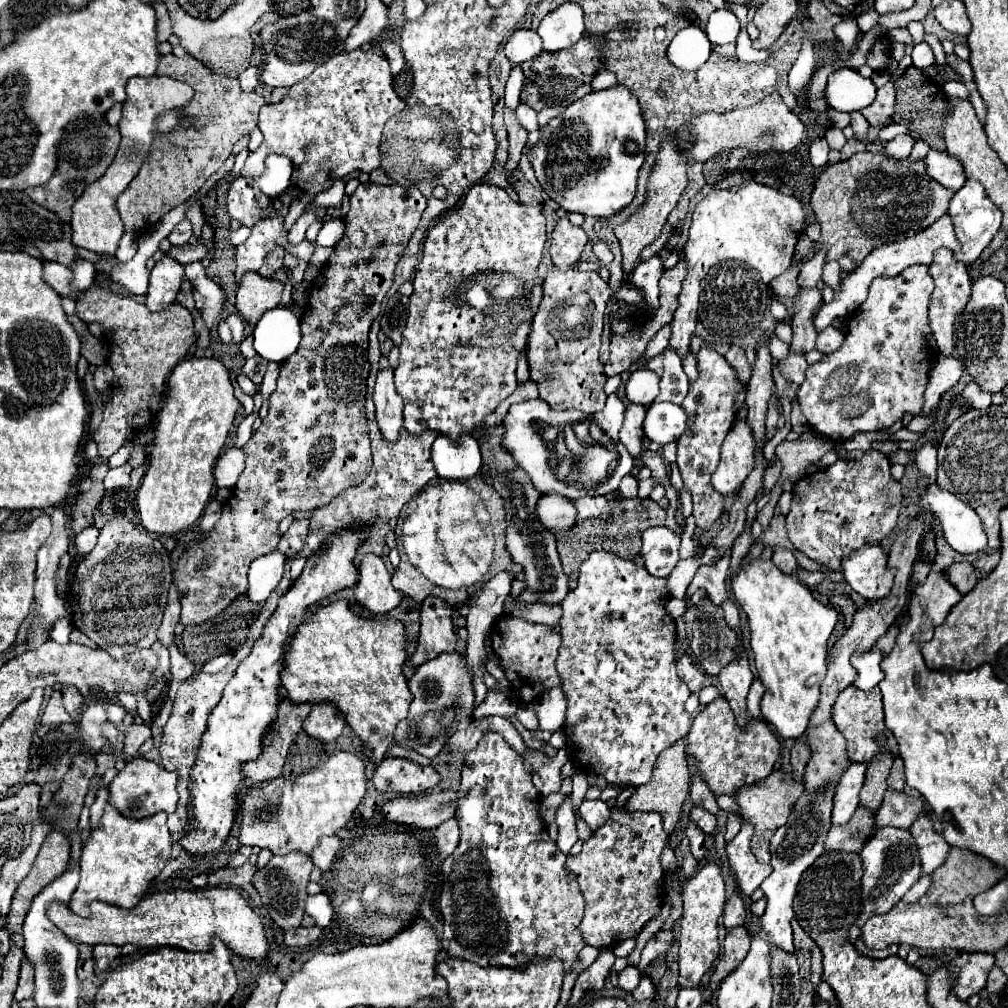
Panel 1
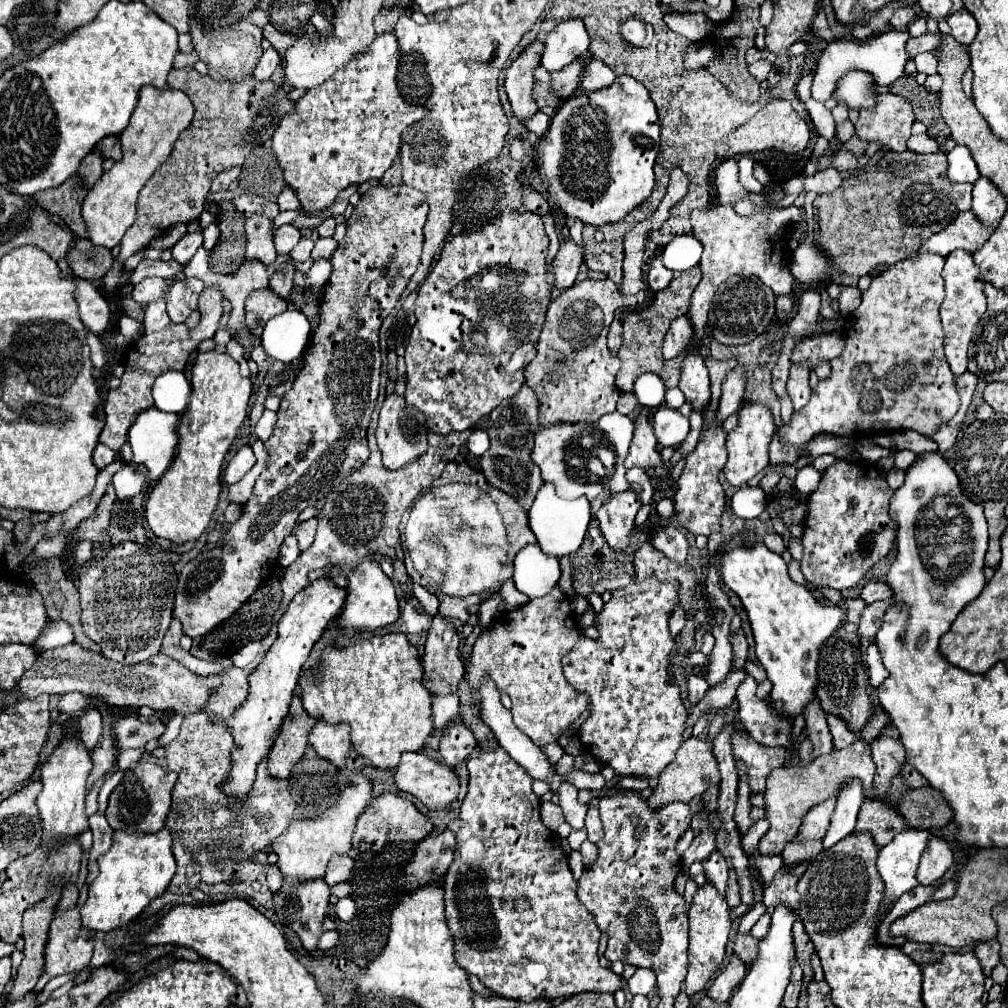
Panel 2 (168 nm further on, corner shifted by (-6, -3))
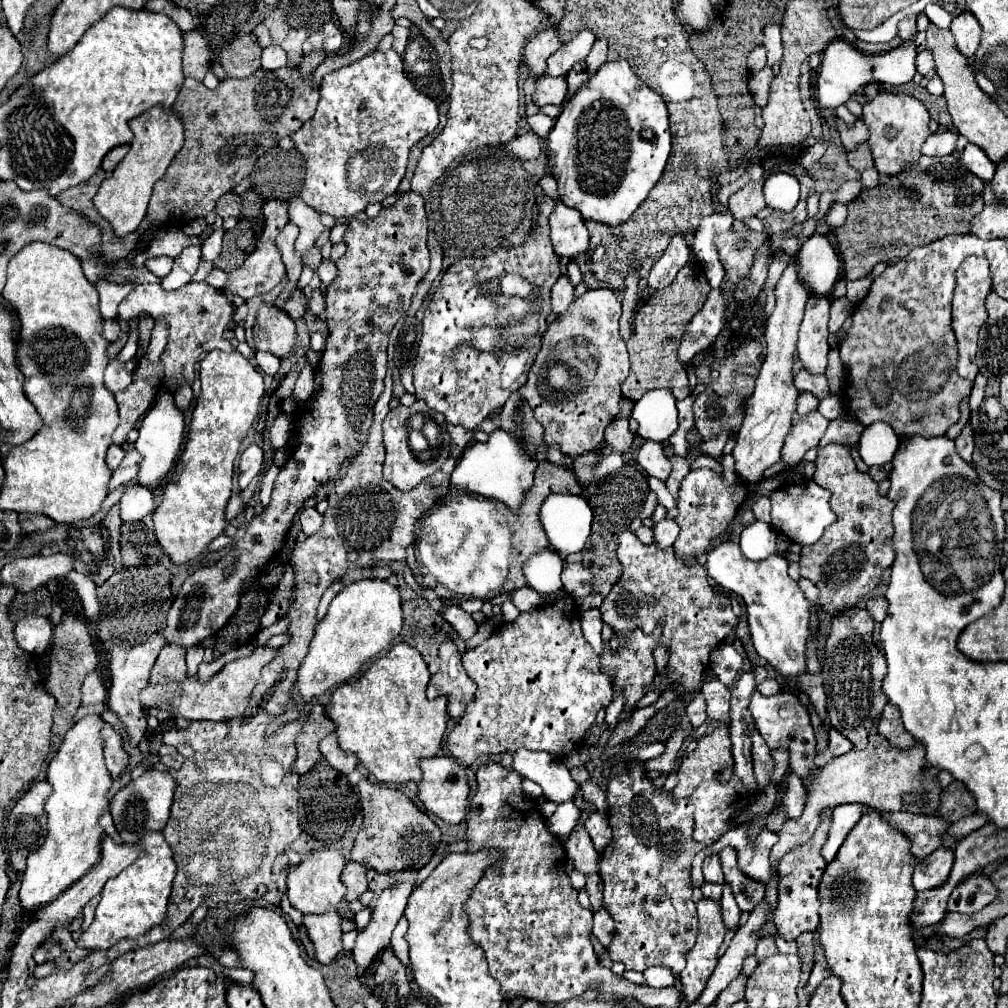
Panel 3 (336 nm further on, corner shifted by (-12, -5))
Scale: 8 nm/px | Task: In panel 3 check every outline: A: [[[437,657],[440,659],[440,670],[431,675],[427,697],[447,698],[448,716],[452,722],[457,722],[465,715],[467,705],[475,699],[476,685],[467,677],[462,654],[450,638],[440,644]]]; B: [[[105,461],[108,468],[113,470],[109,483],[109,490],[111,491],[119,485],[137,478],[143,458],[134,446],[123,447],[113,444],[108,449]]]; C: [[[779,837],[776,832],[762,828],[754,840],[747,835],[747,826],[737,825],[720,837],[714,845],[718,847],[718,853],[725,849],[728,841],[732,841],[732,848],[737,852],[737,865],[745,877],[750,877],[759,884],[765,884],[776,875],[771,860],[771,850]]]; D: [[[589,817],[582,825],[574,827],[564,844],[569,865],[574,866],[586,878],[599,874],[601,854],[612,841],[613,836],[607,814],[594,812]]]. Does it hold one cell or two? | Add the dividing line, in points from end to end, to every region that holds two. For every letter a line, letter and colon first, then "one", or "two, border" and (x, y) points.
A: one
B: two, border (126, 447), (123, 457), (114, 470)
C: one
D: two, border (583, 825), (592, 846), (600, 854)

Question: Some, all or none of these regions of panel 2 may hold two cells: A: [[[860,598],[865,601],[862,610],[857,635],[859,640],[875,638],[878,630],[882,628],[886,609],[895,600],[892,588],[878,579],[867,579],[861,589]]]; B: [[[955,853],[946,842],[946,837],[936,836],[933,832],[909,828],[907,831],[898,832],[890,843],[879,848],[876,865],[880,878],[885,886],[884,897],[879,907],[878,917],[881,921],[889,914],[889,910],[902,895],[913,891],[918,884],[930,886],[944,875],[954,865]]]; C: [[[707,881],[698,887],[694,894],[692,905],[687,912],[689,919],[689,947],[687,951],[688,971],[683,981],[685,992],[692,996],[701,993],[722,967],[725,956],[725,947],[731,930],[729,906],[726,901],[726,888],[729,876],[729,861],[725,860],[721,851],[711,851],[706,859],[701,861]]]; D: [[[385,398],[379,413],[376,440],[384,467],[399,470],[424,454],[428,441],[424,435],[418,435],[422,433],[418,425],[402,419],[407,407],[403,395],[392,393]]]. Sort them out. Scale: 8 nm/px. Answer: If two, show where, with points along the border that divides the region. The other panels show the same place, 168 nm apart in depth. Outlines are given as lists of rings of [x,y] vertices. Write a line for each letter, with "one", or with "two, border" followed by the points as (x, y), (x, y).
A: two, border (893, 596), (879, 600), (865, 604)
B: two, border (933, 833), (927, 839), (919, 858), (916, 870), (916, 877), (919, 883)
C: two, border (707, 880), (715, 887), (724, 896)
D: one

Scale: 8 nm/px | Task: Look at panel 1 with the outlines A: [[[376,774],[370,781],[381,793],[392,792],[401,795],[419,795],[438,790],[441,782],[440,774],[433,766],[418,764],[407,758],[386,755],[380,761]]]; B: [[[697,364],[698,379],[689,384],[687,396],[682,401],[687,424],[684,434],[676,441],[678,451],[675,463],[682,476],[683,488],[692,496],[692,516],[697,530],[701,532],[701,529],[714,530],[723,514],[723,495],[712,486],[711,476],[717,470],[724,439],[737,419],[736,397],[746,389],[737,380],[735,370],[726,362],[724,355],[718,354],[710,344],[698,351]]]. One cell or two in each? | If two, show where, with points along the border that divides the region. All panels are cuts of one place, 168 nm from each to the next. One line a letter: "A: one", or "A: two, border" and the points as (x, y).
A: one
B: one

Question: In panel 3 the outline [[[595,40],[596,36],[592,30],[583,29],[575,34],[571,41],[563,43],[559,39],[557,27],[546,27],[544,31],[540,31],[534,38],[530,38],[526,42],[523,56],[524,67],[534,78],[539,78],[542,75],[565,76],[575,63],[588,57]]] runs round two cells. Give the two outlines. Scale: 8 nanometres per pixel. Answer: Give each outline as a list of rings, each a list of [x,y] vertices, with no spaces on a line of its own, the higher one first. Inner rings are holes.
[[[546,27],[534,38],[526,42],[523,64],[530,76],[539,78],[545,75],[548,57],[560,49],[563,42],[559,39],[557,27]]]
[[[583,29],[571,41],[563,43],[546,61],[545,75],[565,76],[572,66],[583,61],[590,54],[596,36],[592,30]]]

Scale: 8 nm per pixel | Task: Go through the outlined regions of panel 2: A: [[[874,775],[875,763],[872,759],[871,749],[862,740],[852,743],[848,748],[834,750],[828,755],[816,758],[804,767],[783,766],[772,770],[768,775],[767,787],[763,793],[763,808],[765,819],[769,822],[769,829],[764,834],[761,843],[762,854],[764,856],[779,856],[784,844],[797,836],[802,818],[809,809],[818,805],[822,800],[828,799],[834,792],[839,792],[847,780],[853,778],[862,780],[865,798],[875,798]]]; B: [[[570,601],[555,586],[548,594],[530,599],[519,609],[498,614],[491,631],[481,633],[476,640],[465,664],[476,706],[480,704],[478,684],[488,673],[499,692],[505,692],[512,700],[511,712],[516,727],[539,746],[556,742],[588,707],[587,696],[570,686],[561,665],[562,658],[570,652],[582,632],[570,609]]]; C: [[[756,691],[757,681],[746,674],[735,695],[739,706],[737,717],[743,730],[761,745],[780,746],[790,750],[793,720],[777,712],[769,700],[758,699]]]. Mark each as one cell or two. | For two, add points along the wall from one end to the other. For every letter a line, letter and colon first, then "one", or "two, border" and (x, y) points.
A: one
B: one
C: one

